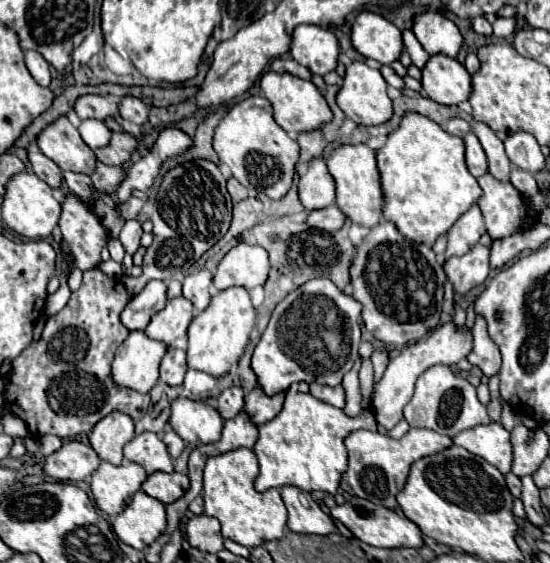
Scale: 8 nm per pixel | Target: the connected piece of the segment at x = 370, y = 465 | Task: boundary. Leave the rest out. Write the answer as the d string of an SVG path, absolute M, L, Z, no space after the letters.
M410 428L400 440L392 440L386 434L380 432L370 432L370 430L356 430L346 438L346 448L348 448L348 470L342 478L340 488L352 496L366 498L374 504L382 504L386 508L396 510L396 494L404 488L410 466L430 454L438 454L446 448L450 448L452 436L442 436L434 430L428 428Z

